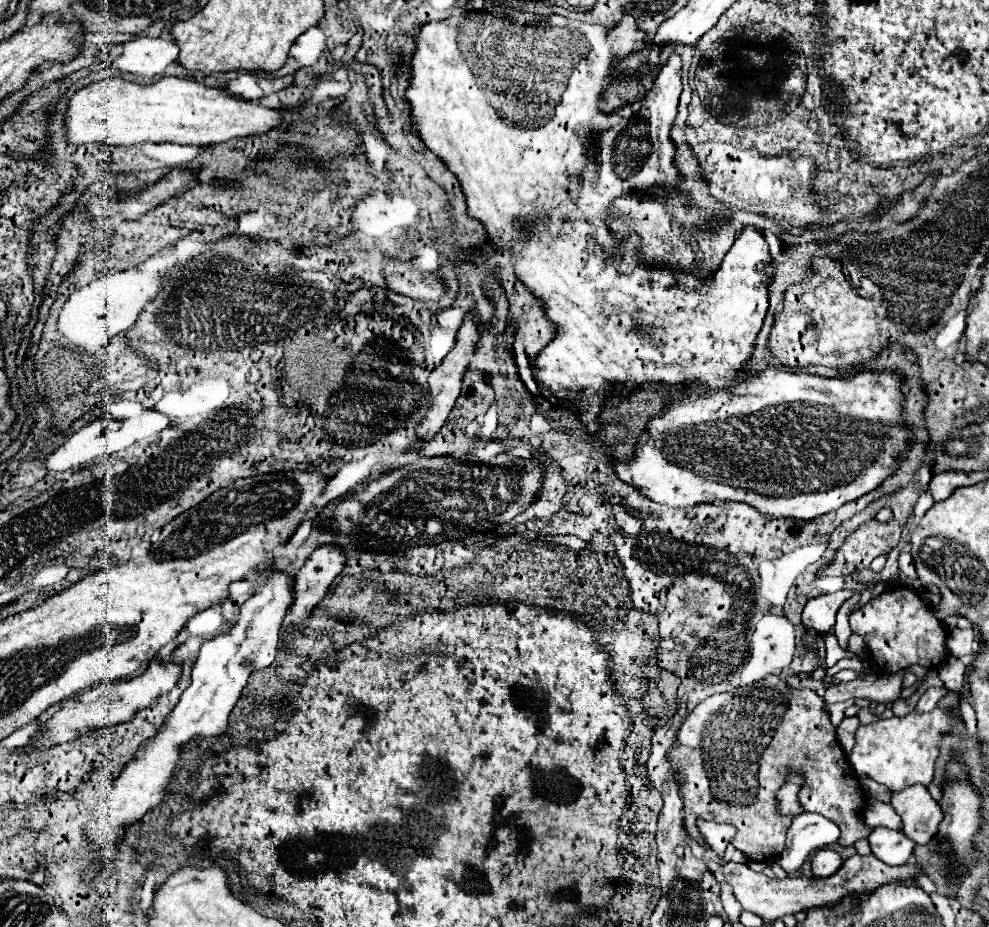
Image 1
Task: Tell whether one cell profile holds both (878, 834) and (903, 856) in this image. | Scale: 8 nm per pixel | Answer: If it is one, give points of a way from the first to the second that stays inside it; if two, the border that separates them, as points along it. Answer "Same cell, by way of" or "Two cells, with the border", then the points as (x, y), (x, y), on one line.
Same cell, by way of (887, 846)

